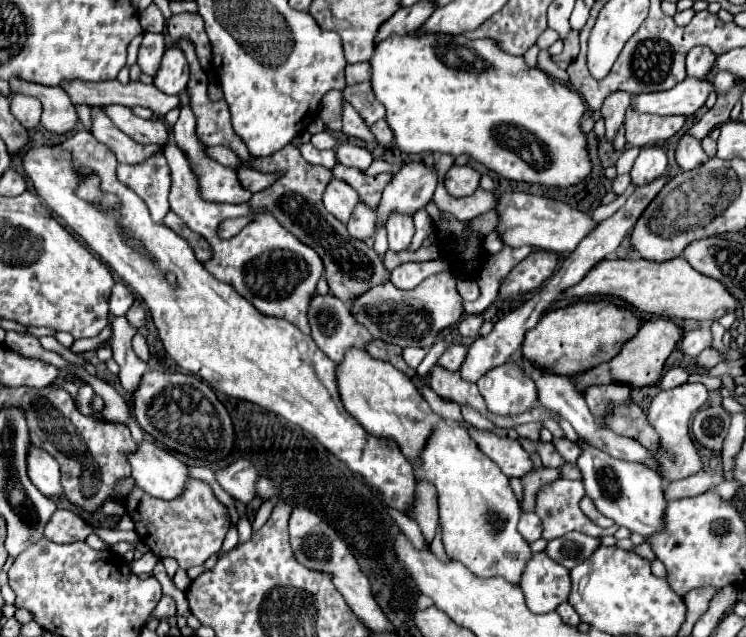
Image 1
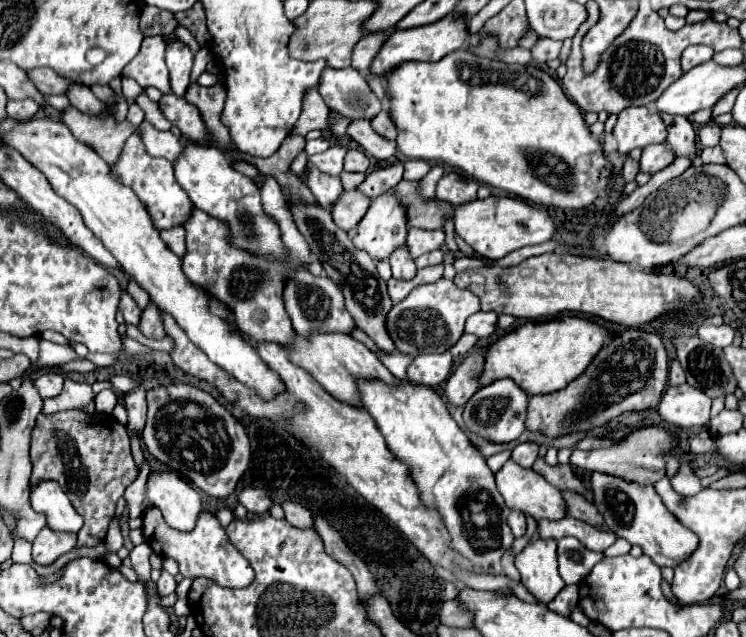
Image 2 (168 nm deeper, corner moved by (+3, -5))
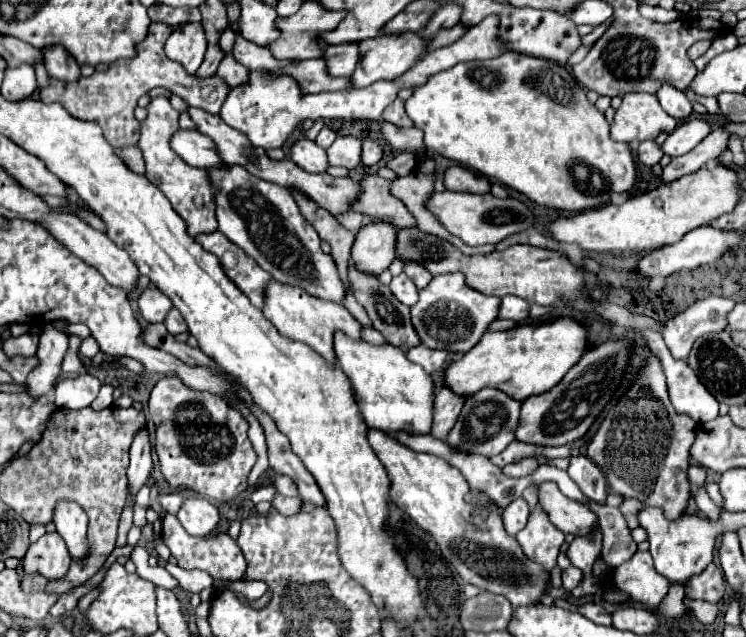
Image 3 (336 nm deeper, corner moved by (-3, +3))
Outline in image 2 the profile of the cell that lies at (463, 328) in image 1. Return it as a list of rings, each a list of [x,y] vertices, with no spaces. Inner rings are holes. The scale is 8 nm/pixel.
[[[478,311],[466,321],[466,331],[478,335],[480,339],[490,337],[498,327],[498,313],[496,311]]]

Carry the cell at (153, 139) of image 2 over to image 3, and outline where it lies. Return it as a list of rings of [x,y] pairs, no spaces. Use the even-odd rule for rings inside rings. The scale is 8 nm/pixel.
[[[178,129],[170,139],[170,147],[192,167],[208,169],[222,163],[214,151],[214,143],[196,129]]]

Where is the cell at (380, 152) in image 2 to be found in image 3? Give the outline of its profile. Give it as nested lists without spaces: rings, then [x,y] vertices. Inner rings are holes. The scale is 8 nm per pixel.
[[[386,121],[380,123],[380,133],[384,137],[384,141],[396,149],[396,151],[420,151],[424,153],[424,143],[422,143],[422,131],[416,127],[404,129],[404,127],[396,127],[390,125]]]

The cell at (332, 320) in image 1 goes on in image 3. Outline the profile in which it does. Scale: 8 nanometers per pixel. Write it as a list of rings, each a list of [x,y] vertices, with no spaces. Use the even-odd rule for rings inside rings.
[[[224,163],[224,167],[216,165],[206,171],[214,189],[218,231],[222,231],[246,255],[254,257],[276,281],[300,287],[308,295],[324,301],[344,301],[346,287],[338,275],[334,259],[322,253],[316,229],[300,215],[298,205],[286,187],[258,179],[238,165]]]

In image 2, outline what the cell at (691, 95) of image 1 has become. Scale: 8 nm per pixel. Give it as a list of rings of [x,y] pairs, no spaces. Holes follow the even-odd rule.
[[[714,61],[696,65],[672,83],[656,101],[658,111],[690,117],[698,109],[712,109],[730,89],[730,67]]]

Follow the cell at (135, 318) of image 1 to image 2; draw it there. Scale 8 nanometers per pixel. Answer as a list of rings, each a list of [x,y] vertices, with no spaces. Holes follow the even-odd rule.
[[[148,305],[144,309],[142,321],[140,321],[140,331],[142,331],[144,337],[152,337],[152,339],[164,339],[166,337],[162,313],[156,305]]]

